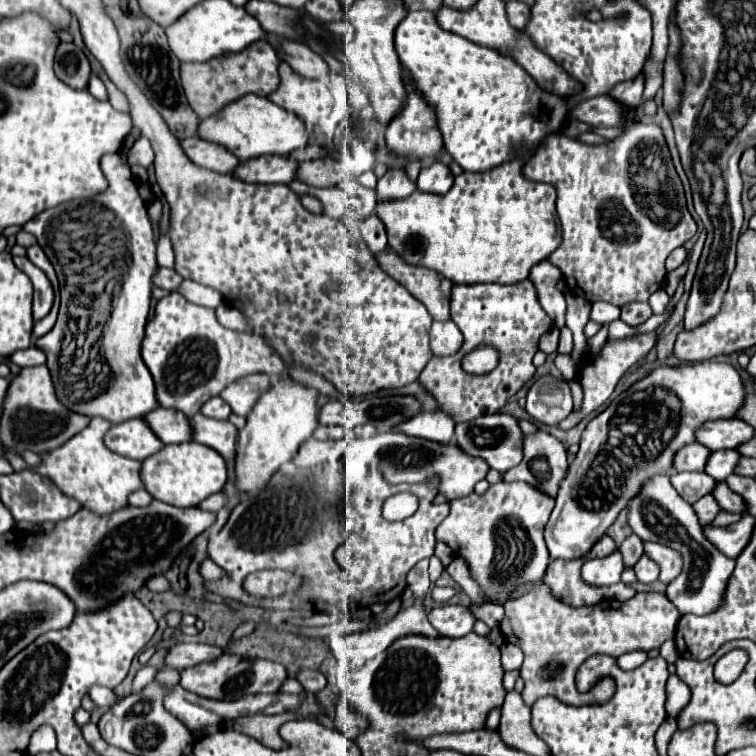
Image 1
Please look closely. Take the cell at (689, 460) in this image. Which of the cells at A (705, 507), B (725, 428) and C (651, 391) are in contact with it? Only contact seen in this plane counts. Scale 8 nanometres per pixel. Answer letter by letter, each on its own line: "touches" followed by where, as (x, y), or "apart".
A: apart
B: touches (705, 446)
C: touches (678, 452)

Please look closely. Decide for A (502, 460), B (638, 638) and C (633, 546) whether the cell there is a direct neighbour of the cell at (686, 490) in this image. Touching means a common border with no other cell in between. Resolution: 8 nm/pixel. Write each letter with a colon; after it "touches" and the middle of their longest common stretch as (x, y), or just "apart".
A: apart
B: apart
C: apart

